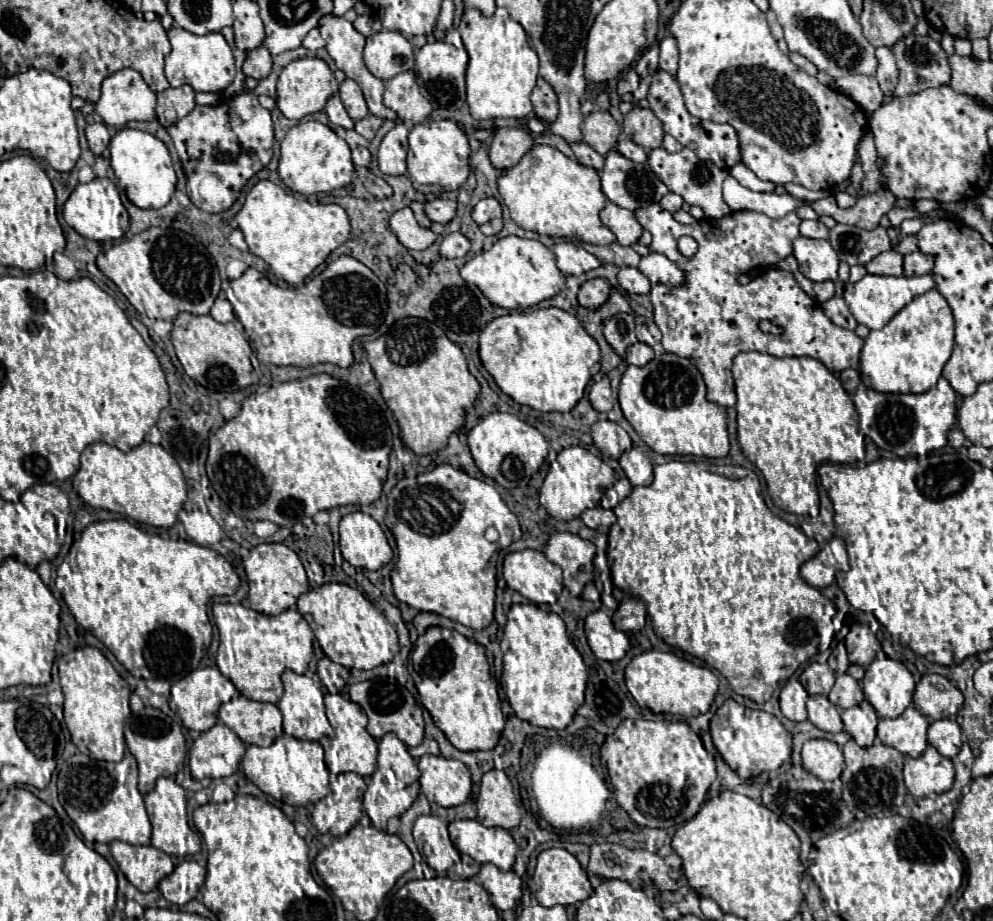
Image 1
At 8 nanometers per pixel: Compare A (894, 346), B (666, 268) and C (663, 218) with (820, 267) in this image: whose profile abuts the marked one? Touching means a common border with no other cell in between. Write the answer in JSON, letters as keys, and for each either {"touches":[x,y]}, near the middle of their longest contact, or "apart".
{"A":"apart","B":"apart","C":{"touches":[793,242]}}

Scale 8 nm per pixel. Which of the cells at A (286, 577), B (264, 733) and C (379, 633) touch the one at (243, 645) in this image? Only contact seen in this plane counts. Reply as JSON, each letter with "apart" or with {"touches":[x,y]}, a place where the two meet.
{"A":{"touches":[267,614]},"B":{"touches":[256,700]},"C":{"touches":[306,622]}}

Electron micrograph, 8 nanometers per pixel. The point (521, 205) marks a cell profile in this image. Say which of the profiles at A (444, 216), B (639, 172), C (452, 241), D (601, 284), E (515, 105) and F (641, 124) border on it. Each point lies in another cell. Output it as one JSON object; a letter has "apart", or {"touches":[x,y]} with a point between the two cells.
{"A":"apart","B":{"touches":[600,186]},"C":"apart","D":"apart","E":"apart","F":"apart"}

